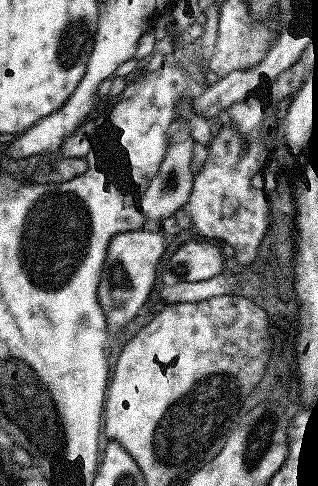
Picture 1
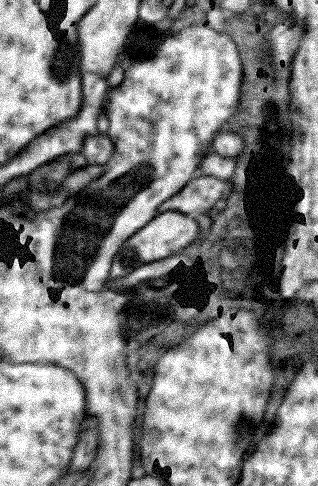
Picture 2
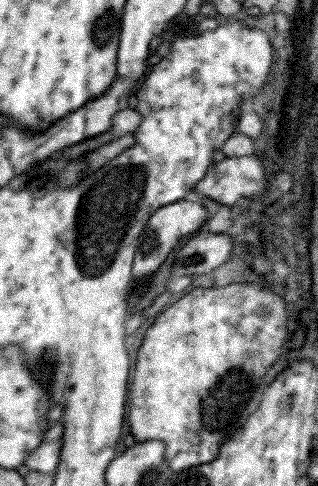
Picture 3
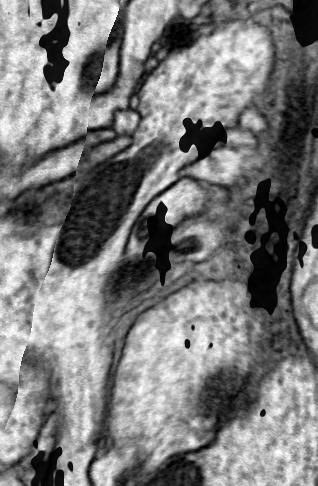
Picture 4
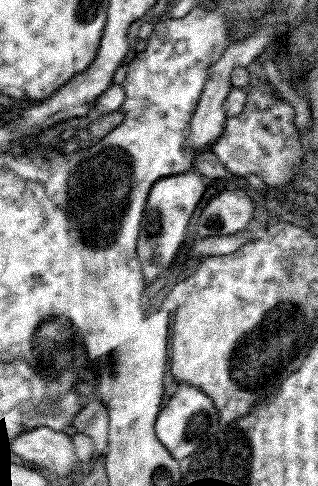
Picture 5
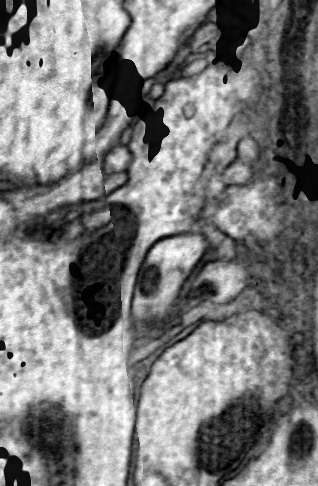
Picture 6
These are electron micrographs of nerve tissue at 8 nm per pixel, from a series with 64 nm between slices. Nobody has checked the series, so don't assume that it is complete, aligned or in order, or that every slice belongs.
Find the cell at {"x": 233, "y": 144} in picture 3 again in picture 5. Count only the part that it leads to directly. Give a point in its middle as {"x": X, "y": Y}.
{"x": 234, "y": 103}

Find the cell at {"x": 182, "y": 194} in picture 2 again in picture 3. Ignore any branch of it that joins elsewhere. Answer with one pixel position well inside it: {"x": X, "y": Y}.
{"x": 232, "y": 179}

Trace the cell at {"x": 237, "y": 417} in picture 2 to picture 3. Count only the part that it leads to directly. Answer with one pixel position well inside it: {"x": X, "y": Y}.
{"x": 195, "y": 370}

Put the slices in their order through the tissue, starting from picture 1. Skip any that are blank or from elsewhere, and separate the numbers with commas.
1, 5, 6, 3, 4, 2

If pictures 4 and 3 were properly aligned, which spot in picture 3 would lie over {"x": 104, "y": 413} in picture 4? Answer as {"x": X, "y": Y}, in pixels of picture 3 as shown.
{"x": 121, "y": 419}

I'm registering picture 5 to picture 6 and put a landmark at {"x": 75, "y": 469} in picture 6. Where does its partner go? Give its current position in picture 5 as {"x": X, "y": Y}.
{"x": 110, "y": 369}

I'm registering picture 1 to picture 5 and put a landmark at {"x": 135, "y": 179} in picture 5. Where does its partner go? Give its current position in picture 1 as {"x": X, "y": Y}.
{"x": 94, "y": 228}

